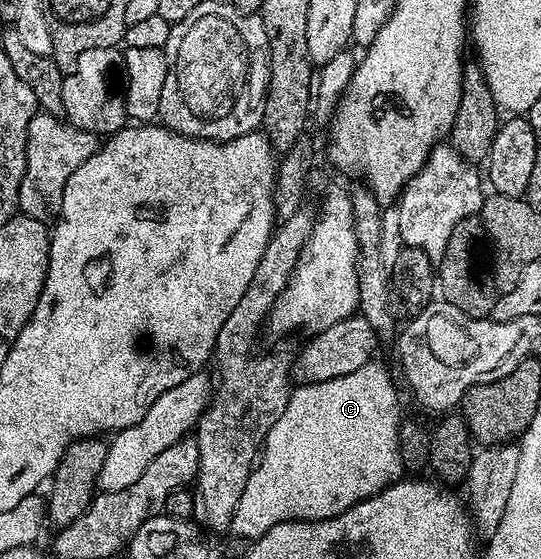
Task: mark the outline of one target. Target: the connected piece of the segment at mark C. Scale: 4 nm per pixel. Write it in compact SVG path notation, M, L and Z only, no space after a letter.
M374 360L363 364L356 372L351 372L351 376L335 376L335 380L323 380L322 382L312 382L306 386L298 385L290 393L287 408L283 408L283 416L275 420L271 432L267 432L264 447L259 455L259 461L249 472L247 488L243 488L243 496L239 496L239 504L235 504L235 516L231 527L232 533L238 538L256 540L262 538L271 528L275 528L284 522L318 522L324 518L338 518L347 508L351 508L357 502L367 500L375 496L384 486L389 486L398 481L402 473L401 453L397 445L399 444L399 428L403 421L401 406L397 403L397 390L393 387L393 378Z

